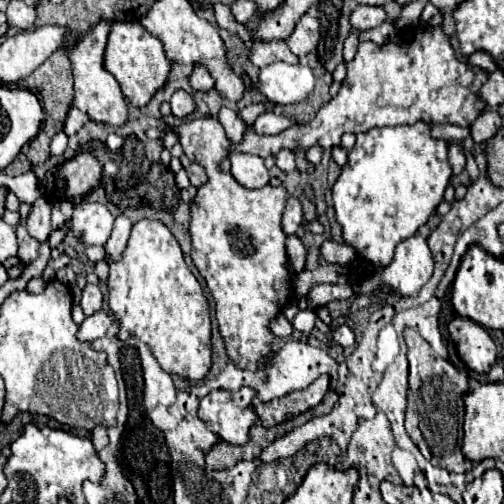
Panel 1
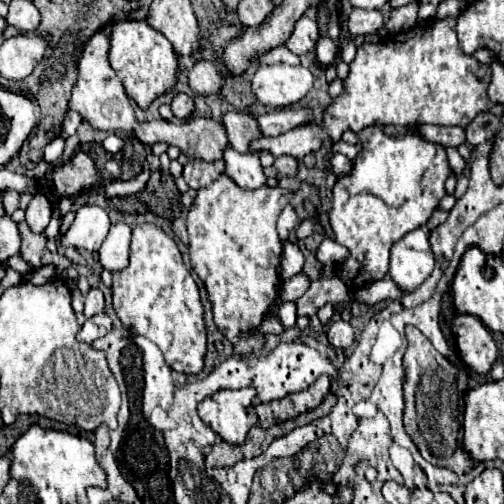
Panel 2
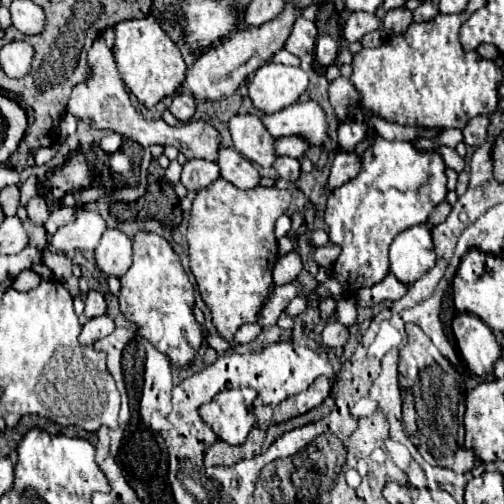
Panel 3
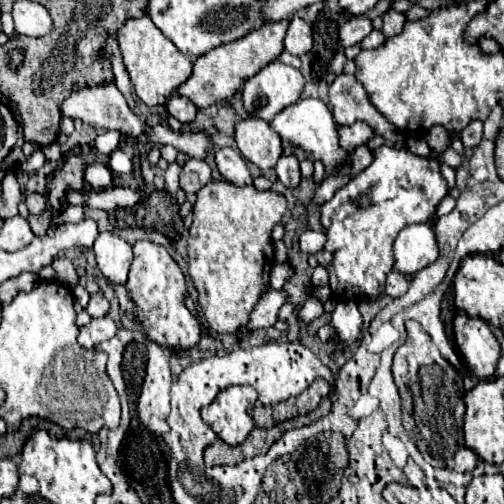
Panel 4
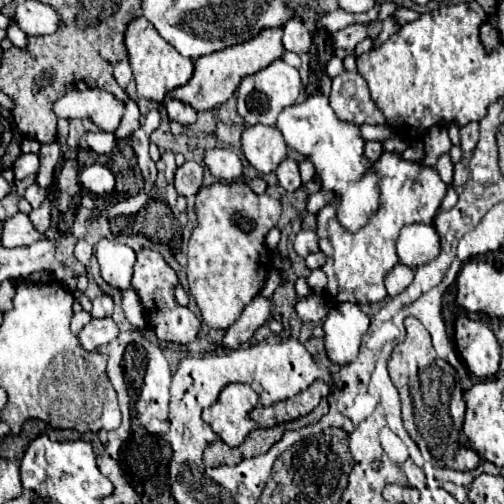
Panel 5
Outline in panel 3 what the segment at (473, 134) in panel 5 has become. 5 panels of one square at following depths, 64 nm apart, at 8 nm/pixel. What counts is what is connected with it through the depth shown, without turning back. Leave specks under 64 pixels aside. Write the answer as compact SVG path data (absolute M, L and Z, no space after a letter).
M476 116L472 118L466 128L462 130L464 134L464 144L466 146L480 146L486 140L486 128L488 128L488 116Z

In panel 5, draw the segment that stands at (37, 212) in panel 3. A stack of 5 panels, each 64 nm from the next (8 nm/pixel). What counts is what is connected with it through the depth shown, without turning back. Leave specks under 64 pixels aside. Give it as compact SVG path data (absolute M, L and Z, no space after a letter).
M32 182L28 188L26 188L26 194L24 194L24 198L32 204L32 208L38 208L42 202L44 202L44 190L36 184L36 182Z

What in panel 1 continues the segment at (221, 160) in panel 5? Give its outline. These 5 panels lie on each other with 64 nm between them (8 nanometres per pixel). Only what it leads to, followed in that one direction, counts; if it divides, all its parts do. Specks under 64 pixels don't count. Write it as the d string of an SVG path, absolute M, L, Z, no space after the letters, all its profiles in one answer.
M230 152L230 174L236 178L236 182L244 188L262 188L268 184L268 170L264 166L264 160L260 156L244 154L244 152Z

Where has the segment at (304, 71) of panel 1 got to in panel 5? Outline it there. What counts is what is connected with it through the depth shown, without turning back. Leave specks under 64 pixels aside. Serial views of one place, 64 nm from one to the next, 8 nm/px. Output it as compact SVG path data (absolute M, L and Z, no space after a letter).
M274 60L270 66L258 70L256 74L244 76L238 88L238 96L236 96L236 108L240 118L246 122L246 126L252 124L264 124L264 126L274 126L278 114L296 104L300 92L303 92L304 86L300 82L300 74L296 68L288 66L284 60Z

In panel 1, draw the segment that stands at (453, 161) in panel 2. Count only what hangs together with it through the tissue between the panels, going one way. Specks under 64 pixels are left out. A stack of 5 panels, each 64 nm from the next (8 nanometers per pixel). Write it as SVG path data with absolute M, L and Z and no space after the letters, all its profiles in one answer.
M450 144L450 146L448 146L448 160L450 160L452 172L454 172L454 174L460 174L460 172L464 170L464 164L466 164L466 158L464 158L464 152L462 152L462 146Z

